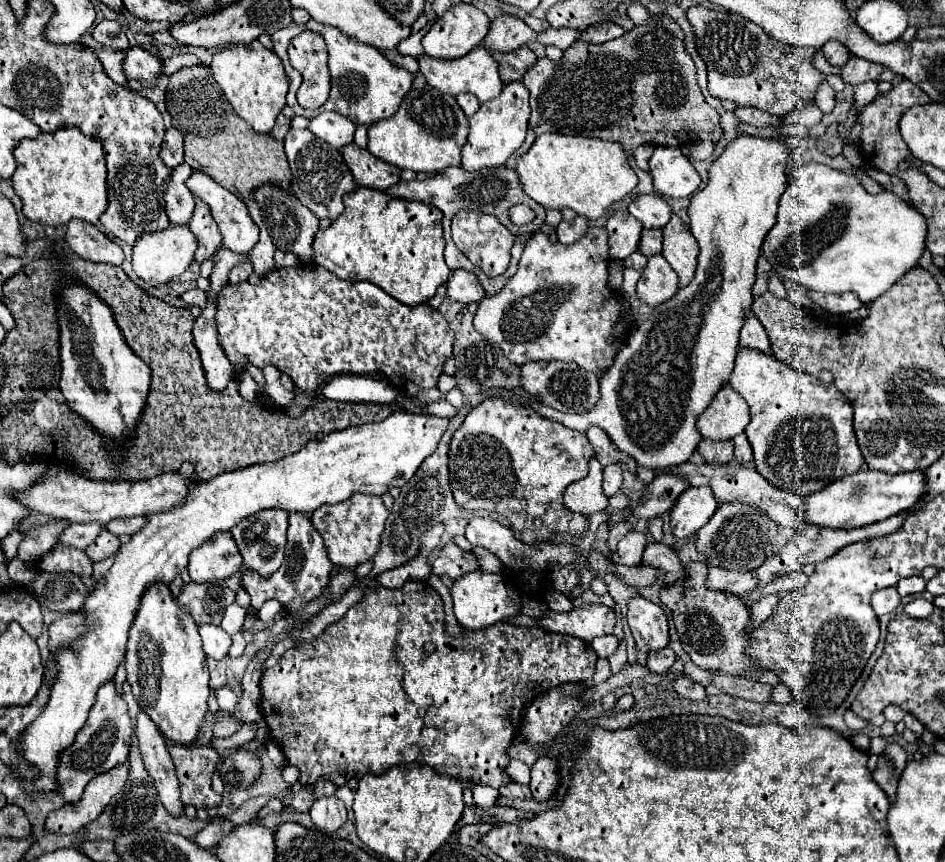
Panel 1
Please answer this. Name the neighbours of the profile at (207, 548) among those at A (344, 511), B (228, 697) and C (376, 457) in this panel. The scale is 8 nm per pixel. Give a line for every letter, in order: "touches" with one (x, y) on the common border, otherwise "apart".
A: apart
B: apart
C: touches (203, 542)

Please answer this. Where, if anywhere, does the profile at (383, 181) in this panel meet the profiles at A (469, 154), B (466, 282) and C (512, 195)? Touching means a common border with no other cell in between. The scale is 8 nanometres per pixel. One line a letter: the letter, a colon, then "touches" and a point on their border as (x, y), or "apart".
A: apart
B: apart
C: touches (392, 185)

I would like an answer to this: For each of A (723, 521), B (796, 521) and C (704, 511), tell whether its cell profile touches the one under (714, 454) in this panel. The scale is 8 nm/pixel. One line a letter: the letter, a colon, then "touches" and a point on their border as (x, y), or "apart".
A: apart
B: touches (717, 464)
C: apart

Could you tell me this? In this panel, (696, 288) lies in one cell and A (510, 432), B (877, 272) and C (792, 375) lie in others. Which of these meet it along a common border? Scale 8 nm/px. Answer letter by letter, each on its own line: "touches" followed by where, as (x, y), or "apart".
A: touches (534, 410)
B: touches (776, 212)
C: touches (733, 366)

